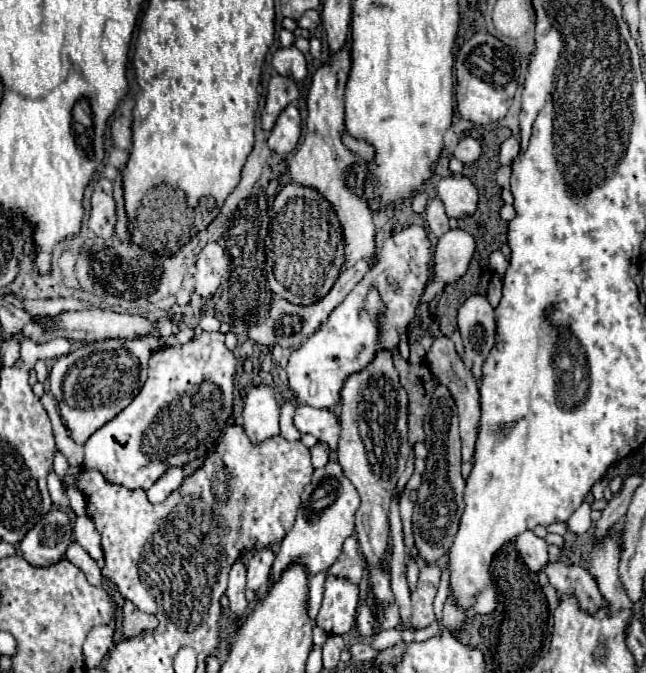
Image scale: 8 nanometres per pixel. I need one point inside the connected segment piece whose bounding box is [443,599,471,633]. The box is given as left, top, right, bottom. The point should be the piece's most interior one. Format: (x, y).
(454, 617)

